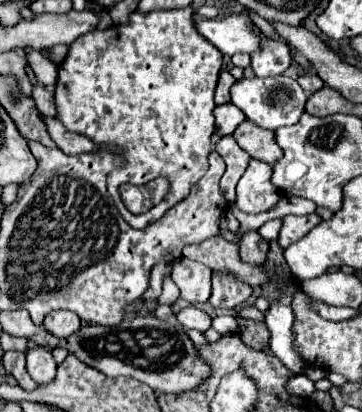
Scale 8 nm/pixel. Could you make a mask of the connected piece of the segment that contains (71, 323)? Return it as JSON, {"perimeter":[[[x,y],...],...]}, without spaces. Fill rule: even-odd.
{"perimeter":[[[56,310],[44,318],[44,328],[58,338],[66,338],[66,336],[78,332],[80,326],[82,326],[82,322],[80,322],[78,314],[70,312],[70,310]]]}

